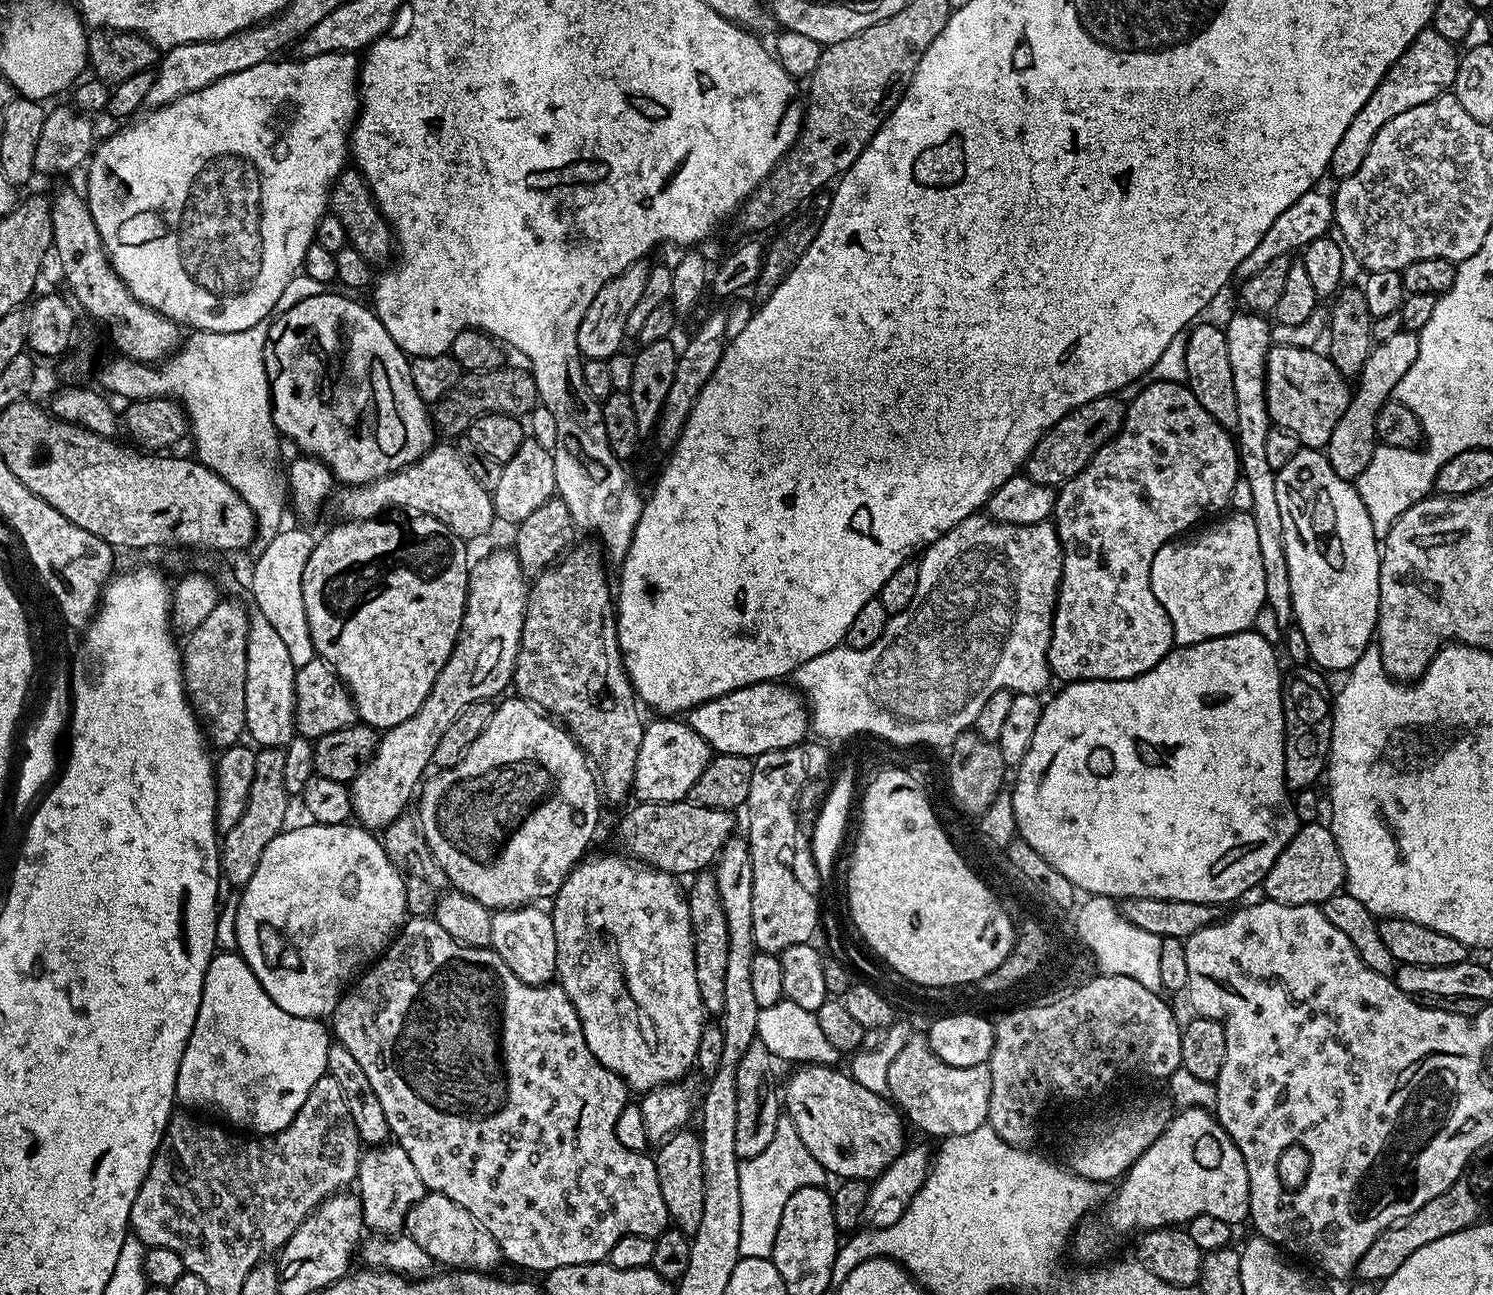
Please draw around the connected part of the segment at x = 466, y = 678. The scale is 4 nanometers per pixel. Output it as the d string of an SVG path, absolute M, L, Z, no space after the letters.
M511 547L500 548L471 565L460 633L446 666L442 666L434 686L430 686L430 694L426 694L426 702L422 702L418 714L381 735L374 758L350 782L352 815L363 827L383 830L403 815L407 809L404 807L417 795L438 741L446 734L450 722L466 706L480 700L491 701L492 696L504 694L499 692L509 691L522 638L528 590L526 574Z

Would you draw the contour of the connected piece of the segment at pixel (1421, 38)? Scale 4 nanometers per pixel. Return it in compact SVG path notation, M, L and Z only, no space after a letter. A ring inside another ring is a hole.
M1429 26L1418 34L1418 38L1414 38L1414 42L1410 42L1408 48L1401 51L1398 62L1394 62L1390 66L1390 70L1384 73L1382 82L1377 84L1374 94L1368 96L1366 106L1362 106L1362 110L1358 110L1358 114L1354 114L1354 122L1350 122L1350 126L1346 126L1346 134L1342 134L1338 146L1334 146L1334 154L1330 158L1328 166L1331 175L1336 175L1337 181L1354 174L1354 170L1358 170L1358 166L1362 166L1362 158L1366 158L1366 150L1370 150L1370 142L1374 142L1374 134L1378 134L1378 130L1382 130L1382 126L1386 126L1386 122L1390 122L1390 118L1398 118L1398 114L1406 114L1406 110L1414 110L1414 106L1422 106L1426 102L1438 98L1455 85L1458 63L1456 48L1457 45L1453 41L1442 38L1442 34L1438 34Z

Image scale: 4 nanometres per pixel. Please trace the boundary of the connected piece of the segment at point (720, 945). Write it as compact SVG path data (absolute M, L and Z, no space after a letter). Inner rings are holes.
M705 870L695 877L692 885L687 885L686 899L690 910L690 926L694 938L694 974L698 974L698 994L702 994L705 1013L720 1014L724 1011L725 971L729 957L729 931L726 914L723 913L722 898L719 897L716 877Z

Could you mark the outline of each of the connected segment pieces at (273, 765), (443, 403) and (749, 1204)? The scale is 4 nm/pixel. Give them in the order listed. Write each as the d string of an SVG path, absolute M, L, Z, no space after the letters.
M260 748L254 762L254 782L250 782L250 798L246 802L246 810L242 810L242 818L238 818L238 826L234 830L223 833L220 846L220 870L225 881L243 889L245 884L254 878L254 870L258 870L258 862L262 858L262 850L274 842L279 832L285 831L284 819L288 816L290 797L285 781L286 758L284 748Z
M505 366L489 370L487 374L463 373L455 387L436 402L432 410L433 423L448 436L461 437L480 416L486 414L506 414L517 418L527 417L537 407L540 395L536 389L536 379L527 367Z
M786 1114L778 1118L778 1130L774 1130L774 1139L762 1154L743 1161L738 1170L738 1187L742 1190L742 1234L738 1238L741 1257L769 1258L774 1250L774 1238L778 1234L778 1222L782 1222L782 1210L786 1210L786 1202L790 1202L790 1194L794 1190L802 1190L806 1186L821 1187L825 1183L824 1168L806 1150L802 1138L798 1138L798 1130Z

